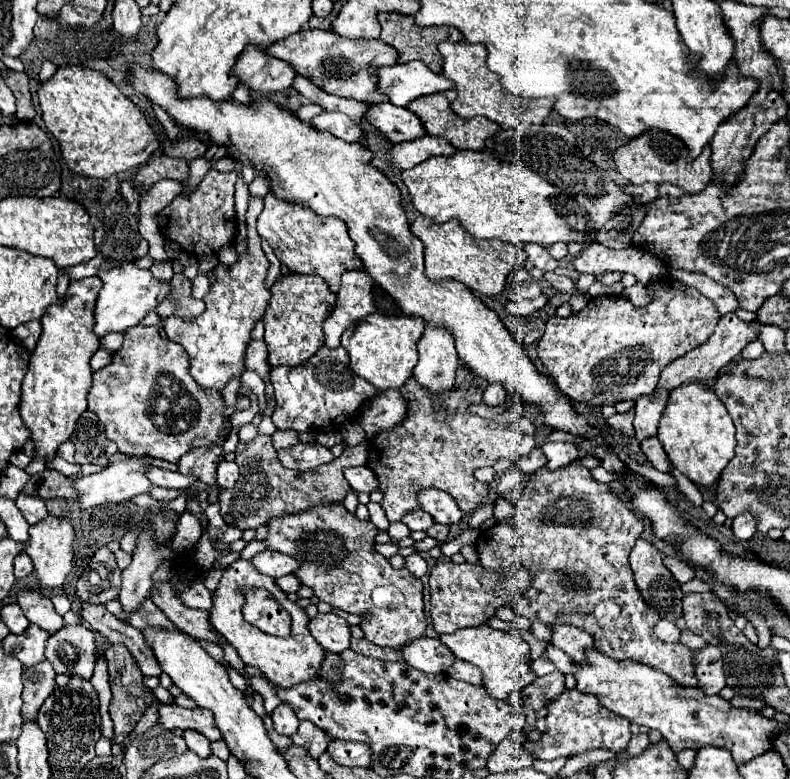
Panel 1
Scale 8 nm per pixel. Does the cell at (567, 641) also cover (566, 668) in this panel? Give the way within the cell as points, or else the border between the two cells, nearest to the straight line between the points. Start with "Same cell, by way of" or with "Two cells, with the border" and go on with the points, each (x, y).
Two cells, with the border (550, 642), (557, 649), (561, 649), (565, 654), (571, 656), (578, 665)

